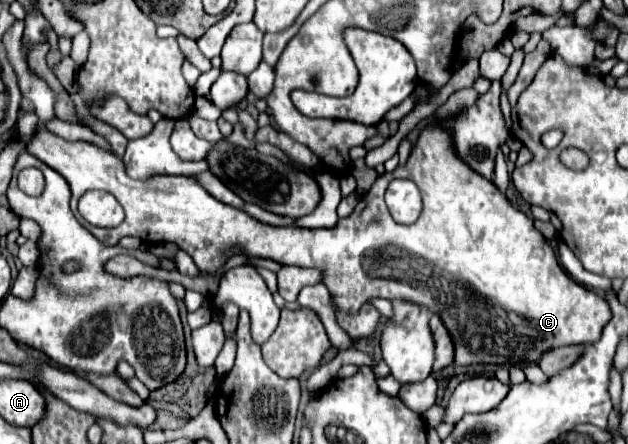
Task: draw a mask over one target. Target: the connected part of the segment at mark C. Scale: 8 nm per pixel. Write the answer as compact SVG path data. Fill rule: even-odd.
M428 125L414 145L410 159L404 167L396 167L392 173L386 173L376 179L372 189L360 199L352 215L338 219L334 227L328 229L298 229L298 227L272 227L264 225L242 209L230 207L214 199L196 177L176 177L176 175L154 175L146 181L138 181L126 175L122 159L114 153L106 153L104 149L84 143L84 141L66 141L52 135L46 129L38 129L38 133L28 141L28 151L38 157L42 163L58 171L72 189L72 213L78 221L100 241L106 245L116 245L118 239L132 235L142 239L144 243L176 243L182 251L186 251L200 271L216 271L224 259L222 251L234 243L246 247L246 253L252 257L274 259L282 265L296 267L314 267L322 273L322 283L336 297L336 303L350 313L356 313L366 299L398 299L406 303L422 305L424 309L436 313L444 327L448 329L454 341L454 365L524 365L538 363L542 353L562 347L562 345L588 345L596 343L602 335L604 325L612 319L612 311L602 295L596 291L588 291L584 285L576 283L570 275L566 275L556 259L554 249L544 239L542 233L534 227L534 221L526 217L520 209L512 207L506 197L496 189L496 185L478 173L470 171L456 155L450 145L450 133L446 129L438 129L438 125ZM396 179L412 179L420 191L424 209L416 223L400 225L392 219L390 211L384 203L386 185ZM104 189L112 193L122 205L126 217L118 227L102 229L94 227L78 215L76 203L80 191Z

